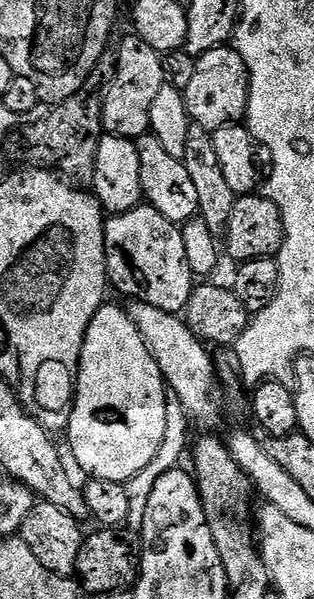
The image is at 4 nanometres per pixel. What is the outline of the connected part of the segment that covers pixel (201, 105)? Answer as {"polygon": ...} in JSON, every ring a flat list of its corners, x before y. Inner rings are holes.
{"polygon":[[225,45,210,49,196,59,194,77,183,90,188,117,193,124,207,131,217,131,231,123,240,123,248,114,250,81,246,61,235,46]]}

